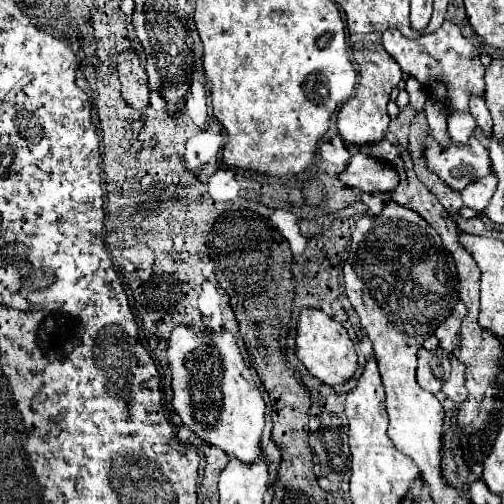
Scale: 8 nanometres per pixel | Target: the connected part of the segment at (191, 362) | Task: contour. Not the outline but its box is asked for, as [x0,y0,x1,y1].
[168,325,266,461]

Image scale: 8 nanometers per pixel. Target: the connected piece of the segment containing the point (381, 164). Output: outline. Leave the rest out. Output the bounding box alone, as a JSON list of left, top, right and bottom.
[340,153,398,193]

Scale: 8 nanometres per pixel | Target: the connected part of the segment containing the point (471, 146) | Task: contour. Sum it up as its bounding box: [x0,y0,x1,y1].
[422,137,494,191]

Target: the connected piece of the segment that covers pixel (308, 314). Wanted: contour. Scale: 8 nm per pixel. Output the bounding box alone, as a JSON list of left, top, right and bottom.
[296,309,358,387]

